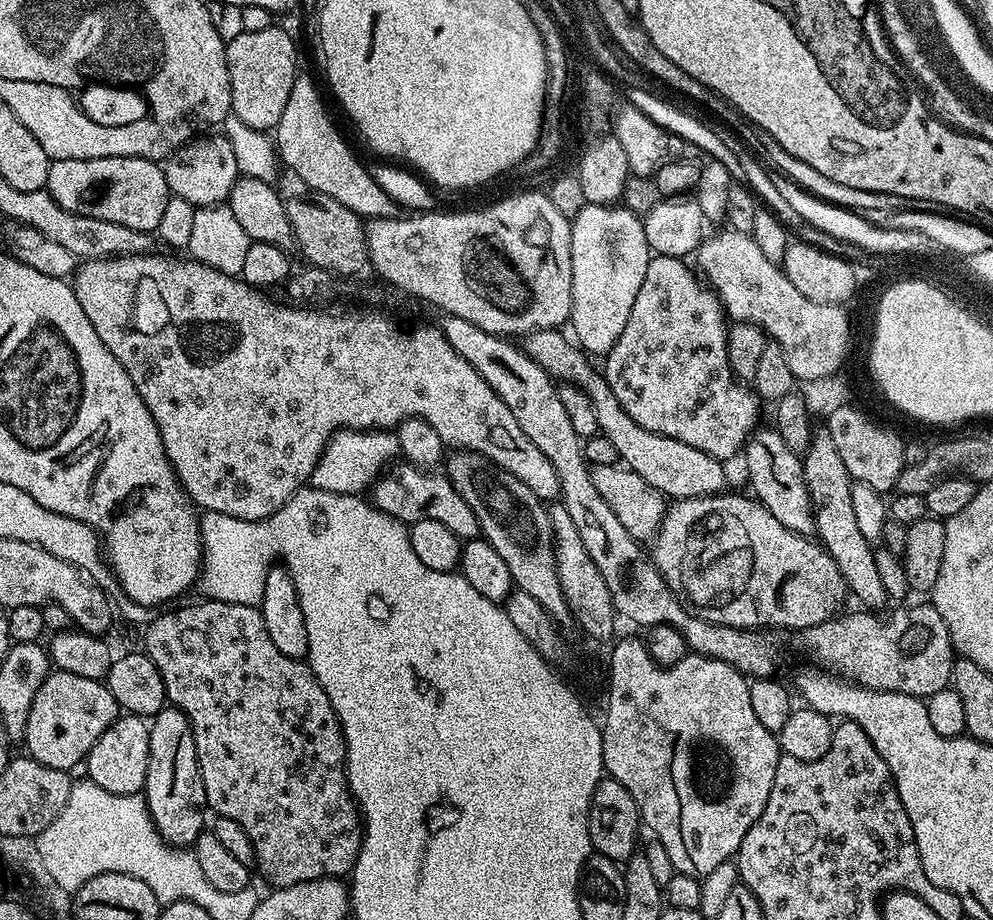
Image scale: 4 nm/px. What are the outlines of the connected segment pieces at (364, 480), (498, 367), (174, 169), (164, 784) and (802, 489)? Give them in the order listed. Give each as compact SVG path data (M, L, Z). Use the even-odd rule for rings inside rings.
M344 429L336 432L324 448L315 470L311 487L330 490L332 493L359 495L367 491L400 453L400 443L393 431L387 429Z
M448 316L443 321L444 337L482 374L486 382L506 402L510 412L526 434L560 475L560 495L565 510L574 518L574 526L578 526L578 538L582 538L582 546L602 574L606 588L616 607L617 617L629 620L632 624L641 624L644 630L668 624L682 638L689 653L697 656L718 658L749 678L772 678L777 675L776 667L780 664L780 644L776 641L777 633L772 630L753 630L751 628L731 628L725 624L715 624L692 615L684 607L670 586L662 578L662 574L652 563L652 557L642 549L641 541L636 540L618 522L614 510L606 506L606 498L594 490L589 465L584 459L582 438L571 425L561 399L558 398L557 385L548 372L542 370L533 359L516 347L509 339L489 333L474 322L466 322L466 318Z
M201 134L187 140L163 160L162 167L169 193L185 199L196 208L223 205L241 177L238 158L234 158L234 146L230 146L223 134Z
M165 706L157 716L151 717L150 762L146 766L143 797L148 802L154 826L168 844L195 845L200 833L205 831L204 812L208 808L206 790L198 766L196 743L186 714L178 708Z
M772 426L757 427L756 431L748 437L748 443L742 449L743 456L744 464L748 467L748 480L752 483L753 490L756 491L755 499L763 504L766 510L770 510L770 514L774 514L774 518L778 518L778 522L782 522L782 526L794 530L800 536L811 537L816 531L816 516L812 512L812 499L806 486L803 459L796 456L794 450L790 450L790 446L786 446L786 442L782 442L782 438Z

